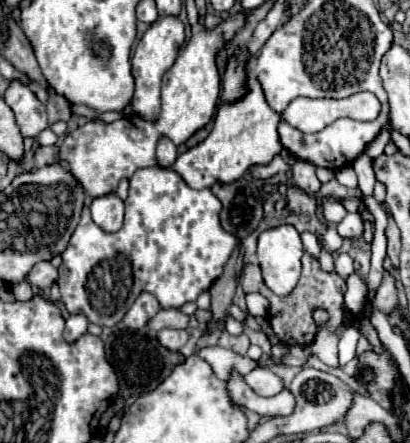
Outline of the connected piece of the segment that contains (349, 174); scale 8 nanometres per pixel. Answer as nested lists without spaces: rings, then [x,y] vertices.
[[[347,166],[342,169],[334,171],[336,180],[346,186],[351,188],[356,188],[358,186],[358,178],[352,166]]]

